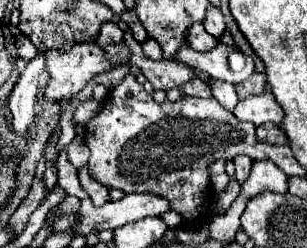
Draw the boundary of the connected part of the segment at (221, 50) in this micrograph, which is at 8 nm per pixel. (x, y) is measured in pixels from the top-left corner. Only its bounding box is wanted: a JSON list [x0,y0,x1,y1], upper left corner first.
[174,43,254,83]

